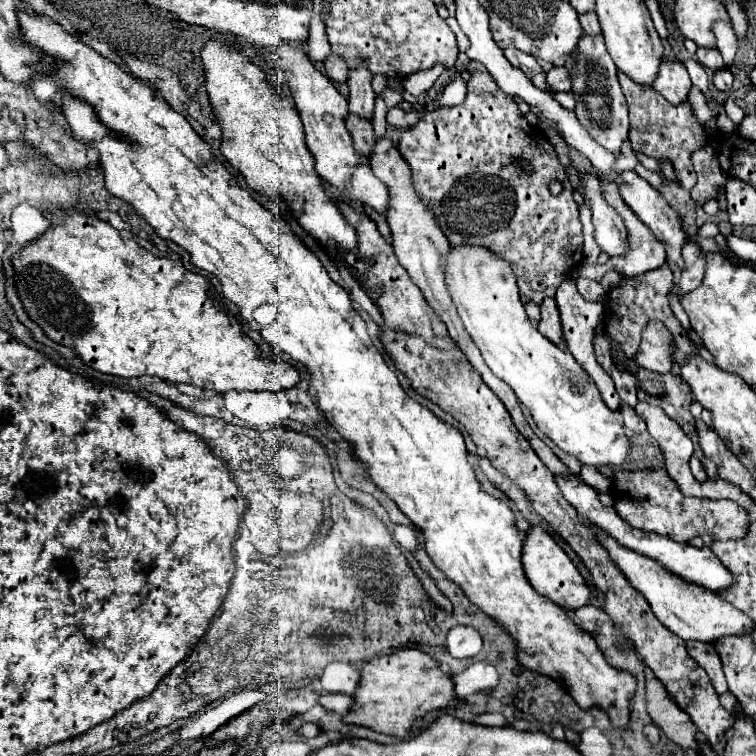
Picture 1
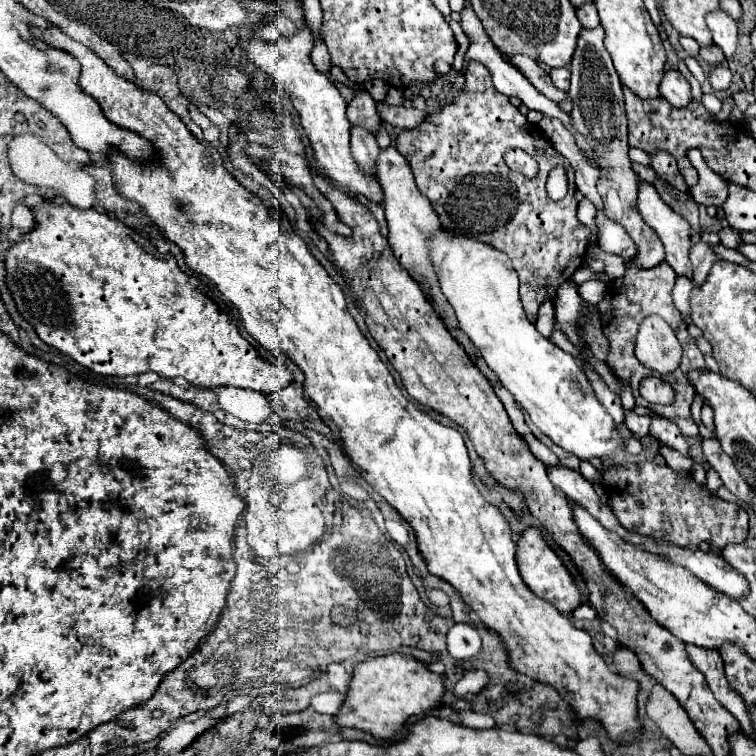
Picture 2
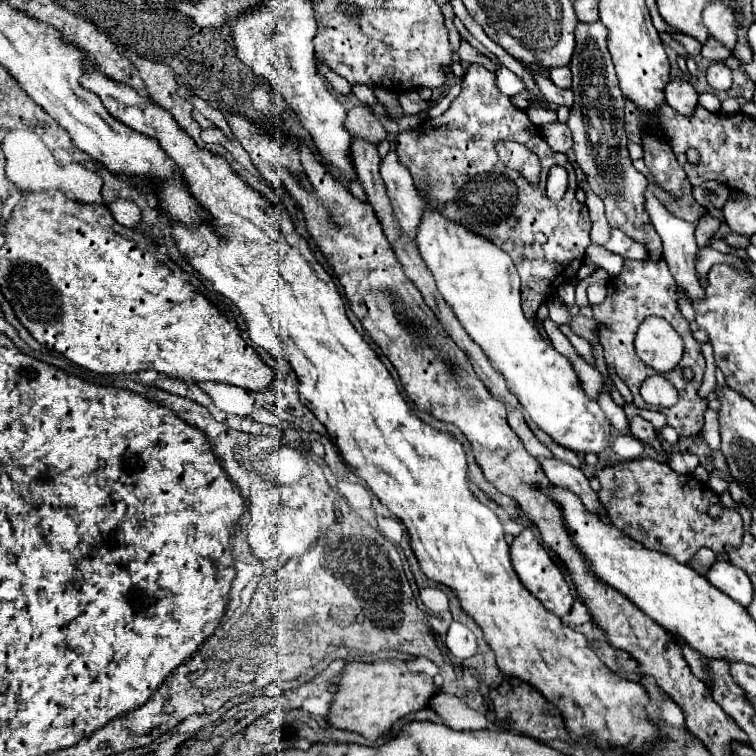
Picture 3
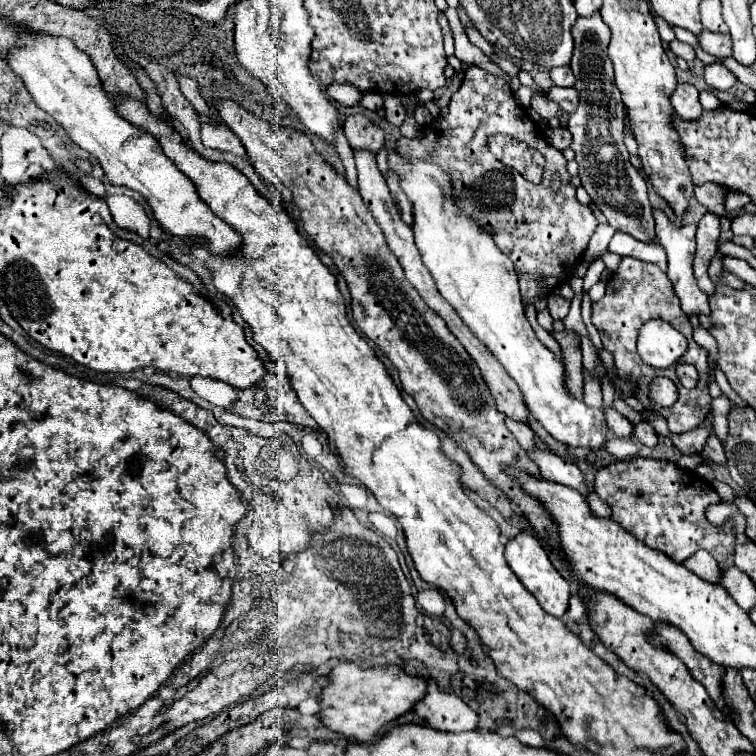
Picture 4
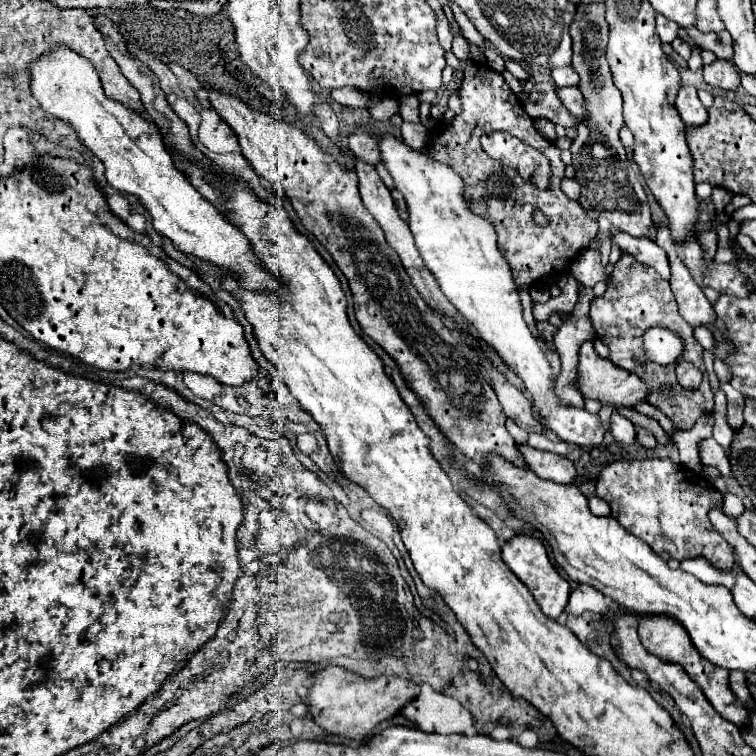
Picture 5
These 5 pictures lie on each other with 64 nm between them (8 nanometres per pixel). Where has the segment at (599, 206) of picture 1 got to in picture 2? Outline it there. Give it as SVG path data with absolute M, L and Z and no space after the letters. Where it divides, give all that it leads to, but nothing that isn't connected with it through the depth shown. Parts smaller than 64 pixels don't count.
M604 210L596 212L596 226L598 226L598 246L604 252L622 256L624 260L636 254L636 246L632 244L628 232L624 232L624 228L618 222L610 220Z

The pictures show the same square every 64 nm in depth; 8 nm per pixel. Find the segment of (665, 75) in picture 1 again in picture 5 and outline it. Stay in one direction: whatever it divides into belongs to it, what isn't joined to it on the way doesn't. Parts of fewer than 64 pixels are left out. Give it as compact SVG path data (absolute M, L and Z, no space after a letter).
M682 86L678 96L676 96L676 108L678 114L682 116L684 124L702 124L708 118L706 108L698 100L696 88L694 86Z

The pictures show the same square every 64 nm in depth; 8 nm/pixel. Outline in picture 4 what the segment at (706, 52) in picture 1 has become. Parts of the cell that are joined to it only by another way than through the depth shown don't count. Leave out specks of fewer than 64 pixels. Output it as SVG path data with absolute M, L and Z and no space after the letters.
M704 30L704 32L698 36L698 42L700 42L700 48L702 48L704 52L712 54L712 56L718 58L718 60L732 56L732 40L730 40L730 36L714 34L714 32Z

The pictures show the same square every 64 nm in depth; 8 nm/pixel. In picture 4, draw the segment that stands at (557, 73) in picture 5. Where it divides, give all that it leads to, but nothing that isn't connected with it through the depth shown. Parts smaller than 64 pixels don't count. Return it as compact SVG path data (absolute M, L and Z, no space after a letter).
M569 66L552 68L550 76L556 86L572 86L574 84L574 74Z

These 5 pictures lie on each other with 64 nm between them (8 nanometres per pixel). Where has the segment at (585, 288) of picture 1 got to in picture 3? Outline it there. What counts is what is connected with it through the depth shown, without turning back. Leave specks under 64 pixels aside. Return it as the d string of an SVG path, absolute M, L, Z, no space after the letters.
M590 284L588 286L590 304L600 304L604 300L604 296L606 296L606 288L604 286L600 286L600 284Z

